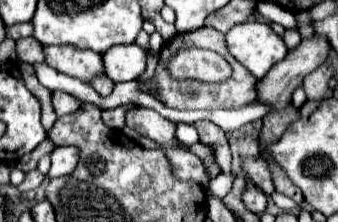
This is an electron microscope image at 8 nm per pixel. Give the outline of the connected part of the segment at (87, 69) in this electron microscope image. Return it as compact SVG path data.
M46 45L46 63L56 71L76 77L80 81L90 81L98 73L104 73L102 59L98 53L86 49L74 49L72 45Z

